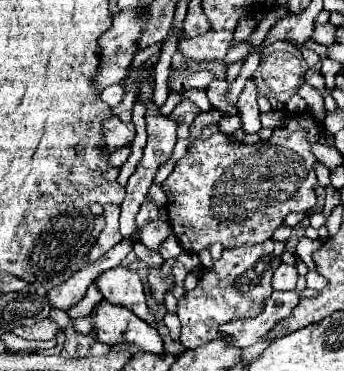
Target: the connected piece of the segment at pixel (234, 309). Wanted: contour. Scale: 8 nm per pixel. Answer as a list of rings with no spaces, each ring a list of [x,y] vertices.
[[[265,241],[245,247],[223,249],[221,257],[213,261],[213,267],[203,271],[197,287],[185,293],[177,301],[177,315],[181,319],[181,345],[187,349],[197,349],[203,343],[219,337],[219,325],[257,315],[263,307],[263,299],[271,295],[271,275],[281,265],[281,253],[285,249],[285,241]]]

